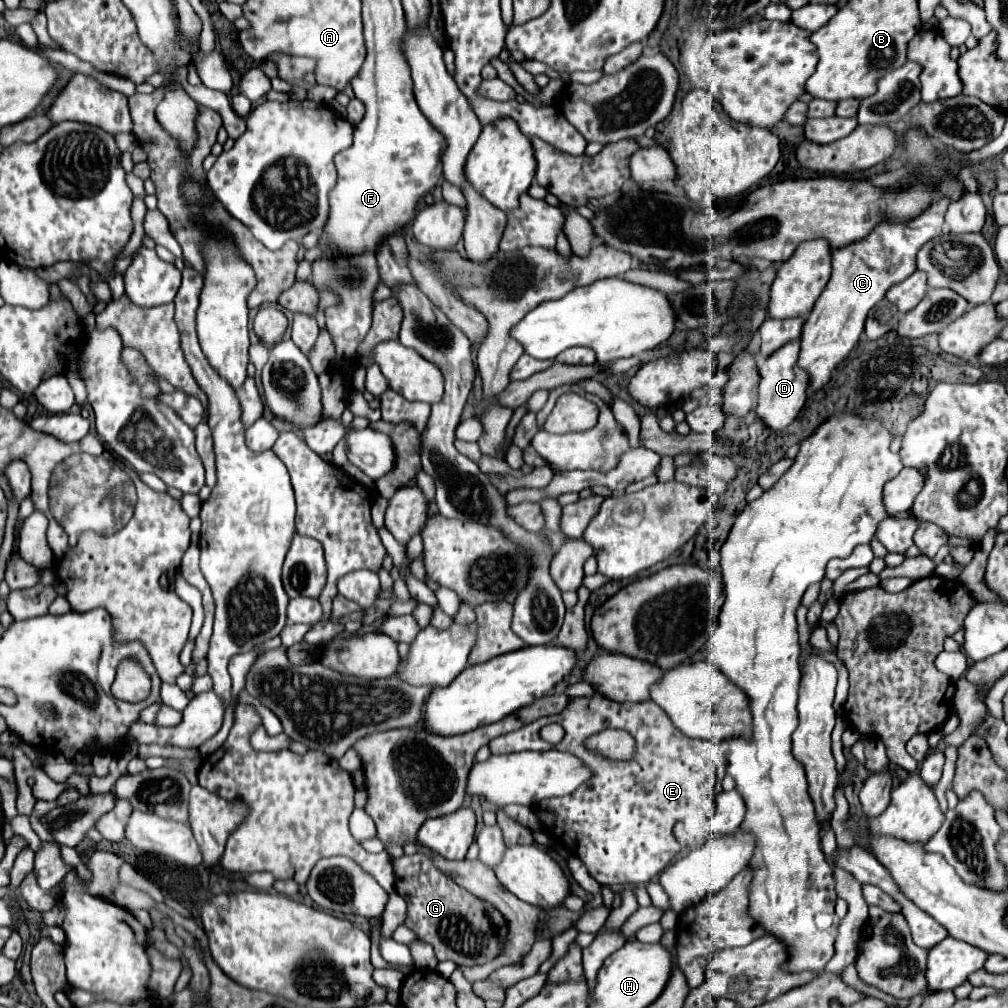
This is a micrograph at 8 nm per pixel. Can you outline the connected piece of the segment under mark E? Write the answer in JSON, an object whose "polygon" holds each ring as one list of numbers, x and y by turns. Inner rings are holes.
{"polygon":[[575,697,571,701,571,707,567,707,559,715,549,715,543,719,537,719,529,725,523,725,521,729,499,735,489,743,489,749,493,755,499,753,513,753,513,751,567,751,577,755,585,765,593,769,593,777,581,785,573,795,557,797,541,801,533,807,533,811,539,815,545,829,563,841,567,849,577,855,583,865,587,867,589,875,599,881,601,885,645,885,649,883,657,873,661,873,667,863,679,853,679,843,673,837,673,825,683,819,689,811,697,809,705,797,709,797,715,791,715,763,709,759,713,757,713,745,705,739,691,739,685,737,667,717,667,713,655,703,655,701,643,701,643,703,617,703,607,697],[547,723,559,723,565,729,565,737,561,743,551,745,545,743,539,737,539,729],[603,729,625,729,629,731,637,741,637,753,633,761,615,761,607,757,599,757,599,753,593,753,587,749,587,739,591,735,601,733]]}

